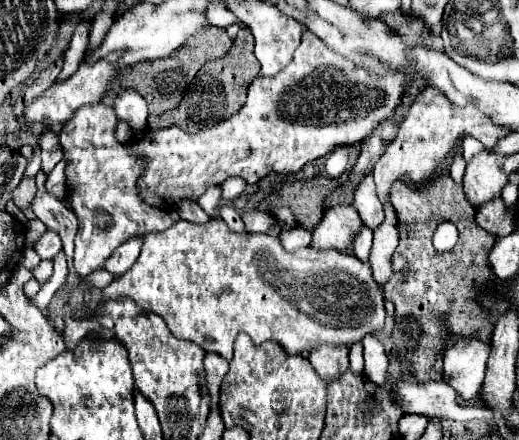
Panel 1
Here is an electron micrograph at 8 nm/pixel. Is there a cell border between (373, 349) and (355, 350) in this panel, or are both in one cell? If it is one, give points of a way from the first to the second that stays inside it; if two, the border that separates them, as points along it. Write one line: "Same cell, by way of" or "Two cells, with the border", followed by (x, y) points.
Two cells, with the border (362, 342), (363, 358), (365, 361), (365, 369), (363, 374)

